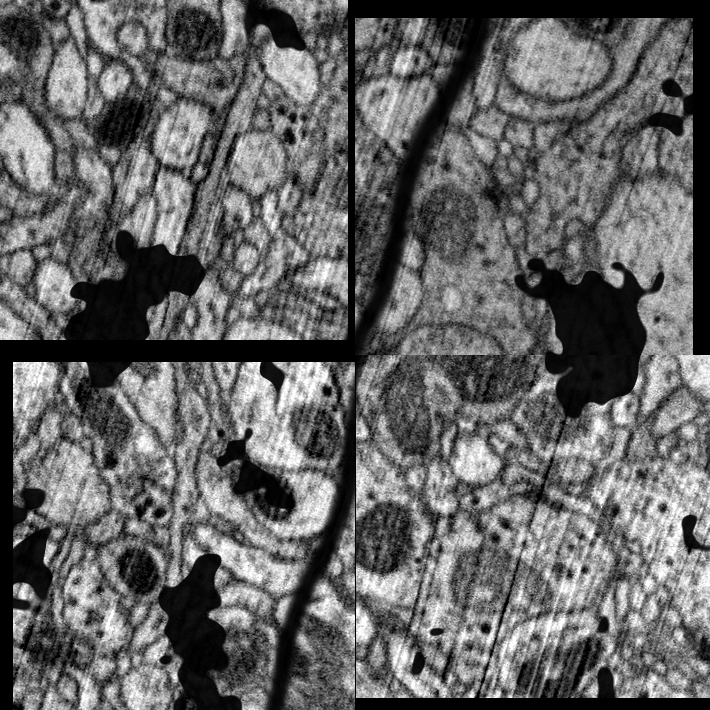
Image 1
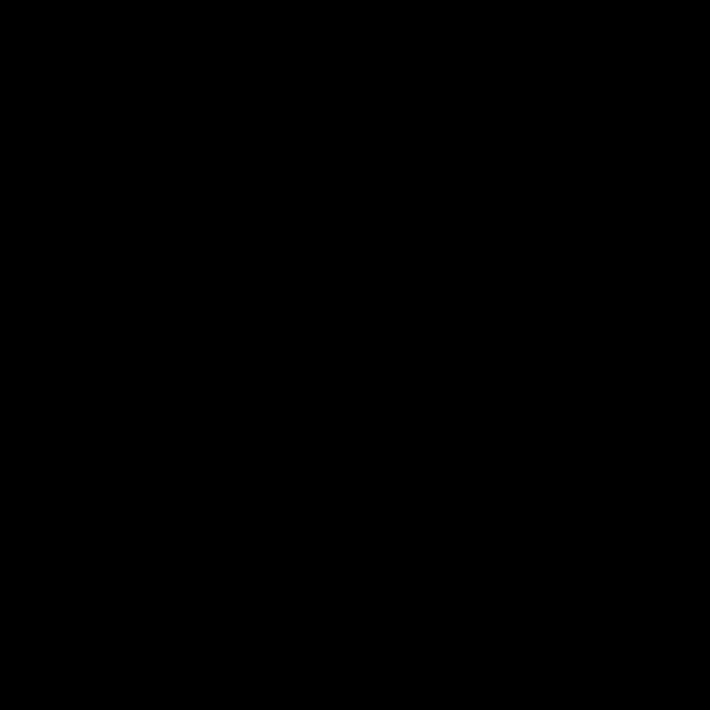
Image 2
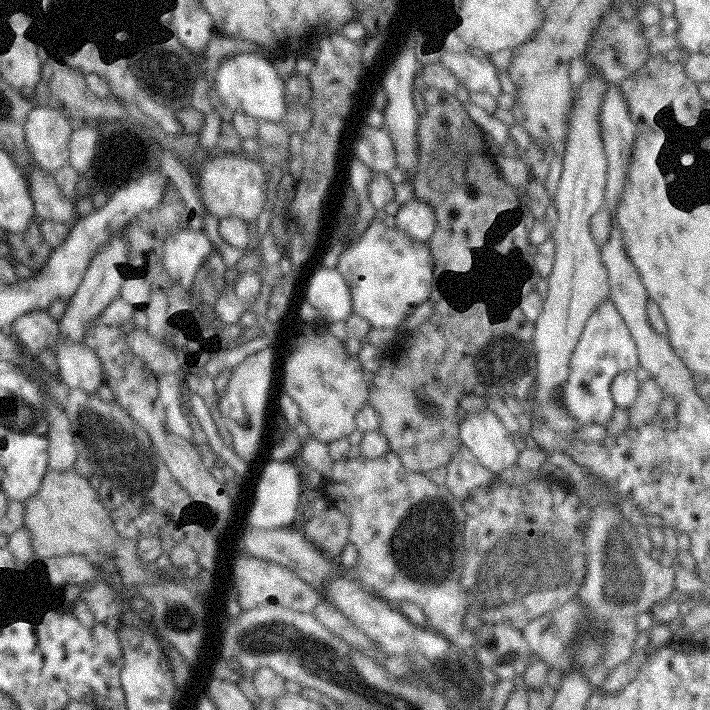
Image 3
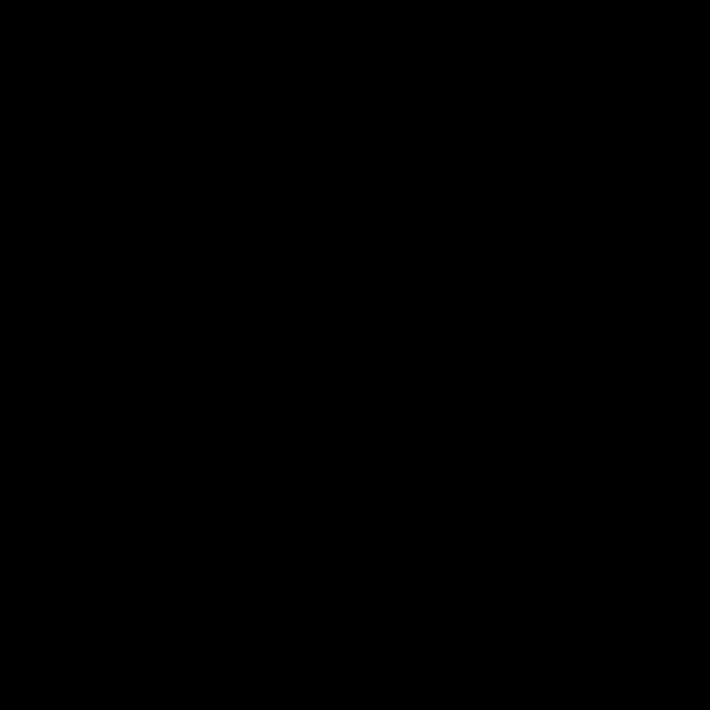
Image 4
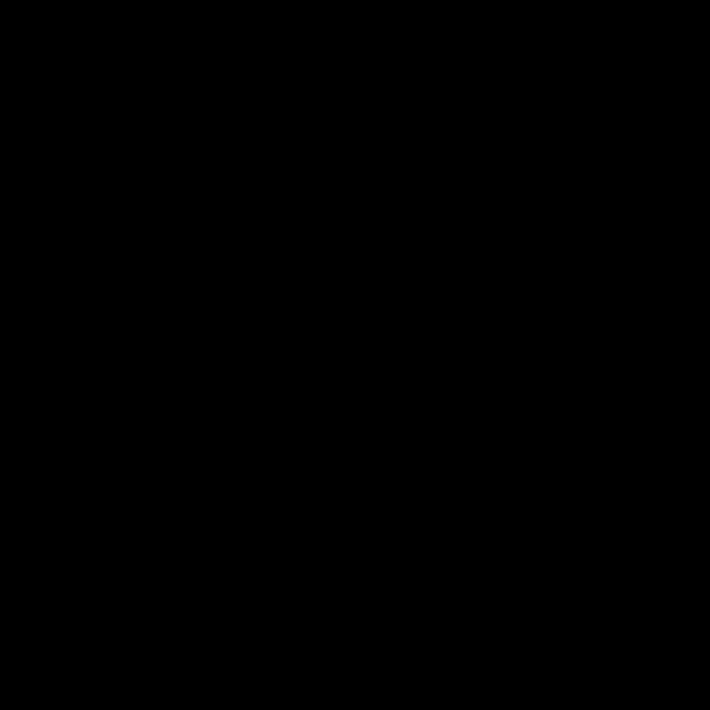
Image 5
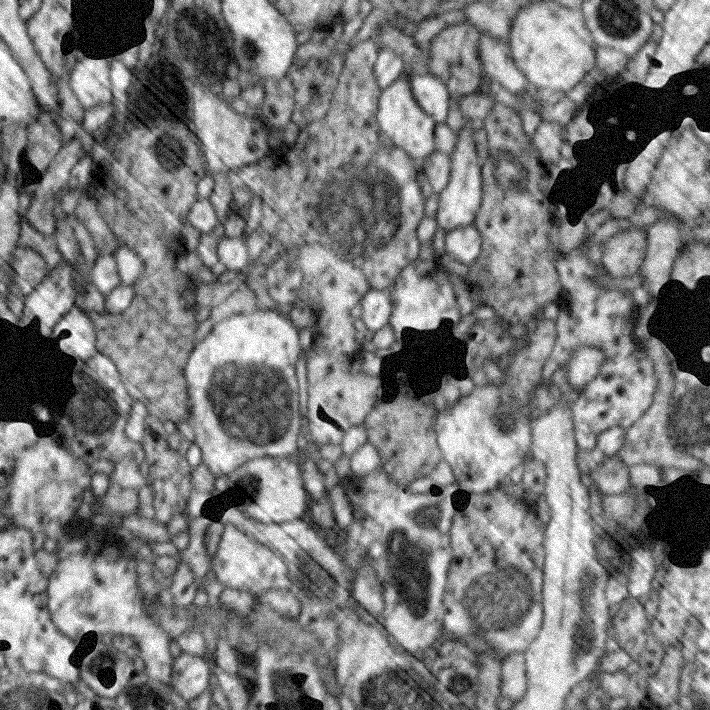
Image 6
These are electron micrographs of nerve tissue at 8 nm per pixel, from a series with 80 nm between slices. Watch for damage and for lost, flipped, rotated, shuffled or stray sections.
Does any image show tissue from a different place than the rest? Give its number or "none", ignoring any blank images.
none

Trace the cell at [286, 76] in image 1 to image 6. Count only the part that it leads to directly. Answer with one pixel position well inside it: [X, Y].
[265, 45]

